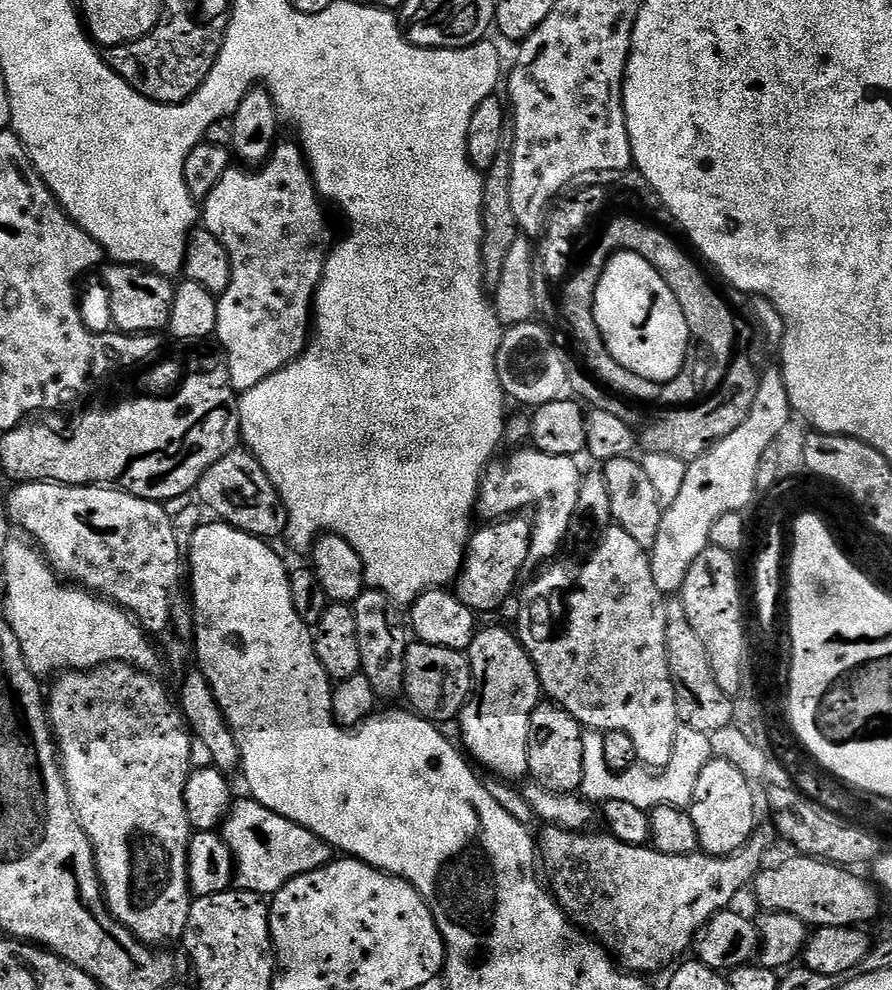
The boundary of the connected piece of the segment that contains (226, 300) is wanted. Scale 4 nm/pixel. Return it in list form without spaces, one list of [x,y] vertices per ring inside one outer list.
[[[292,142],[292,144],[277,143],[272,155],[263,164],[253,167],[251,170],[244,166],[228,168],[226,174],[222,174],[221,180],[218,181],[218,186],[214,186],[214,190],[210,190],[208,197],[202,201],[202,226],[206,230],[210,230],[210,234],[214,234],[214,238],[218,238],[218,242],[222,242],[222,246],[226,246],[226,254],[230,254],[230,262],[232,263],[230,286],[218,297],[216,302],[218,322],[216,323],[214,340],[220,343],[220,348],[224,351],[222,360],[228,365],[230,382],[237,393],[242,394],[246,390],[258,386],[258,382],[266,382],[266,378],[270,378],[270,374],[278,374],[278,370],[282,370],[287,364],[297,360],[308,347],[310,329],[314,324],[316,290],[320,287],[324,264],[328,260],[330,245],[333,243],[332,232],[328,229],[328,216],[324,213],[323,206],[325,207],[320,193],[316,190],[316,183],[304,155],[304,149],[296,142]]]

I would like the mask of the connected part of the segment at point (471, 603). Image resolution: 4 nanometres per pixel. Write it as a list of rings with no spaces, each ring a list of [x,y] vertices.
[[[520,514],[493,520],[487,526],[480,527],[468,537],[464,566],[454,584],[457,598],[477,614],[498,611],[507,602],[508,595],[517,591],[521,583],[520,571],[528,564],[528,551],[532,541],[532,521]]]

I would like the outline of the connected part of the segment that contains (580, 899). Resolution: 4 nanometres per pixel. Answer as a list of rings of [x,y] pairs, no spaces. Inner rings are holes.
[[[548,826],[543,829],[545,832],[542,833],[541,836],[538,836],[538,860],[542,865],[542,876],[544,868],[545,877],[543,876],[543,879],[546,881],[547,887],[550,889],[552,896],[556,899],[556,903],[560,905],[560,909],[568,915],[569,920],[571,920],[577,928],[583,930],[587,935],[603,944],[604,947],[608,949],[609,953],[611,953],[627,971],[633,974],[649,974],[648,972],[662,971],[667,964],[673,963],[672,965],[675,965],[677,961],[685,955],[683,952],[686,951],[687,948],[689,951],[689,949],[693,947],[700,929],[707,924],[709,918],[714,914],[725,911],[725,909],[731,905],[728,903],[730,903],[747,884],[749,887],[749,885],[755,881],[757,872],[761,871],[762,865],[765,863],[765,861],[763,862],[764,855],[767,854],[768,847],[772,844],[772,836],[774,840],[773,829],[771,827],[768,828],[764,828],[764,826],[757,827],[751,838],[730,856],[709,856],[700,850],[689,856],[671,856],[670,854],[657,852],[656,849],[651,846],[618,842],[618,838],[609,836],[603,831],[600,831],[601,833],[596,832],[597,830],[571,832],[565,828]]]

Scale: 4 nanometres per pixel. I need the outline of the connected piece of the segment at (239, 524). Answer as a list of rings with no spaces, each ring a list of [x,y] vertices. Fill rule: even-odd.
[[[237,446],[226,458],[218,458],[206,474],[202,474],[200,483],[194,489],[195,495],[200,495],[199,503],[205,509],[213,512],[213,517],[219,518],[223,523],[233,528],[248,532],[251,536],[259,536],[269,542],[283,537],[288,525],[286,506],[266,470],[258,462],[258,458],[247,448]]]

